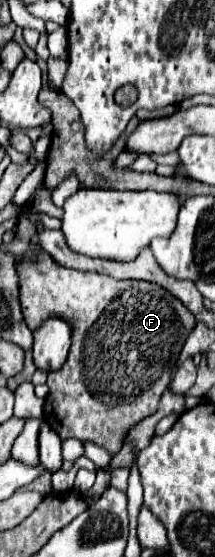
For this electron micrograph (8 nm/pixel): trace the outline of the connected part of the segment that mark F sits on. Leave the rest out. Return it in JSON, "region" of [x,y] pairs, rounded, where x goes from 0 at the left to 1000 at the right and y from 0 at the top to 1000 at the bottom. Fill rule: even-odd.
{"region":[[[205,452],[158,470],[112,463],[84,485],[102,564],[140,592],[167,592],[242,567],[316,575],[335,585],[335,621],[307,654],[260,668],[223,668],[233,704],[205,718],[205,754],[270,772],[279,786],[335,783],[363,790],[419,790],[447,801],[493,804],[512,815],[540,815],[567,804],[595,768],[735,736],[744,711],[791,689],[847,621],[912,585],[902,567],[828,535],[735,510],[660,503],[521,503],[456,488],[298,481],[260,474],[242,460],[205,460]]]}

